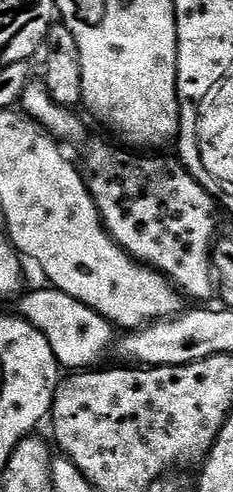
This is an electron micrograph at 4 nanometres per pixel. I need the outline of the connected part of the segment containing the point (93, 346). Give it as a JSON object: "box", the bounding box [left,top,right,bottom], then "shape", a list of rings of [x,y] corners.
{"box":[19,288,114,371],"shape":[[[43,288],[36,289],[33,293],[25,292],[19,298],[19,316],[29,321],[38,331],[42,331],[42,335],[46,335],[46,343],[50,343],[57,363],[65,370],[88,371],[99,366],[99,361],[110,353],[114,345],[112,322],[98,315],[98,311],[86,307],[86,303],[66,295],[61,289]]]}

